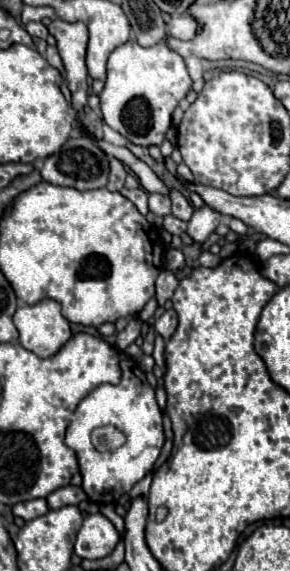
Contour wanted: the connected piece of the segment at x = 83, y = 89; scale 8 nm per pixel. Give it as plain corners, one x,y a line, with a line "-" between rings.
55,18
49,24
49,32
57,40
57,50
63,60
65,72
67,72
67,86
71,90
71,104
75,110
81,110
87,104
87,42
89,42
89,30
81,22
65,22
61,18

